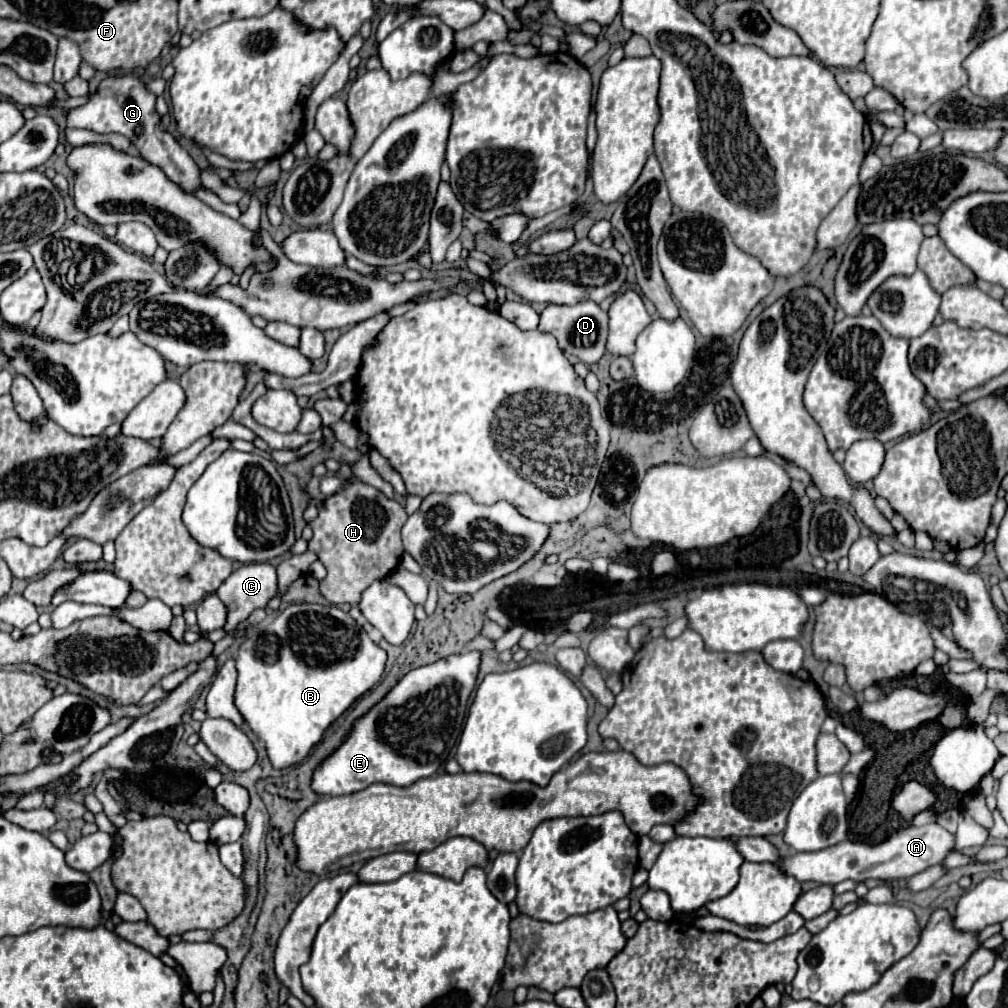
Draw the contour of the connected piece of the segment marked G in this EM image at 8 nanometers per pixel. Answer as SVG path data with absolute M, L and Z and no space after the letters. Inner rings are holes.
M119 71L115 75L105 77L99 83L97 91L89 95L89 101L85 105L67 109L67 127L89 129L95 133L121 133L129 137L133 145L141 151L143 159L159 165L165 171L165 175L171 181L179 183L185 191L193 191L193 187L199 185L199 167L169 133L161 131L161 117L155 111L155 101L157 95L147 91L145 81L139 75Z

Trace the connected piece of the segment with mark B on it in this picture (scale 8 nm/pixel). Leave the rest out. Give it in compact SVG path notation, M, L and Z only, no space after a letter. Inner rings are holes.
M295 603L281 611L269 625L249 633L245 643L239 647L235 661L239 671L235 705L251 731L265 741L271 765L275 769L287 769L307 759L311 749L323 739L327 727L337 721L363 693L381 681L387 653L377 647L363 627L359 627L353 617L339 607Z

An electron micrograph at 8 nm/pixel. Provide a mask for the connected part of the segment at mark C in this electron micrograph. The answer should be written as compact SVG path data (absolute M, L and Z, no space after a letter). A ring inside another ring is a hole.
M245 563L235 569L223 585L217 589L219 599L227 605L227 625L233 629L237 623L245 621L253 609L265 607L275 595L277 575L275 567L269 563Z

